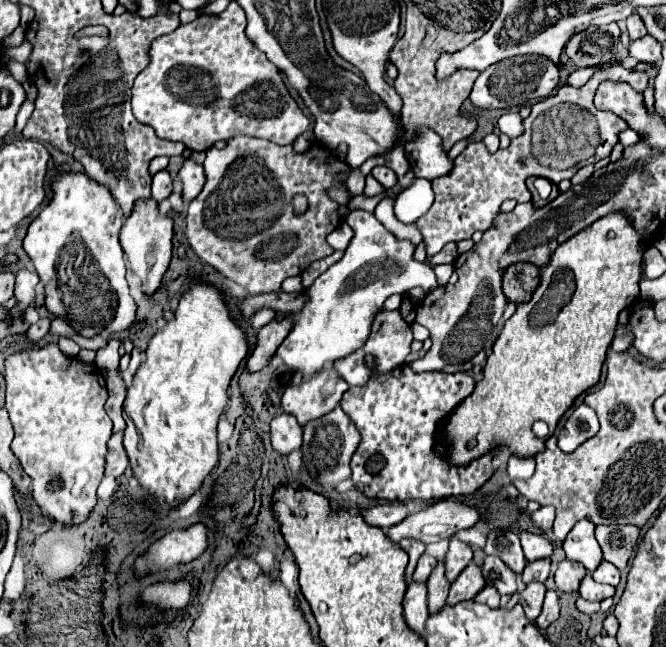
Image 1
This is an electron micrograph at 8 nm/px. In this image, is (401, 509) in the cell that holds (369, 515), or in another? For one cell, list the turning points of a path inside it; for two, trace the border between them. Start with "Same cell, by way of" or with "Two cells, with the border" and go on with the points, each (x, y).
Same cell, by way of (385, 521)

